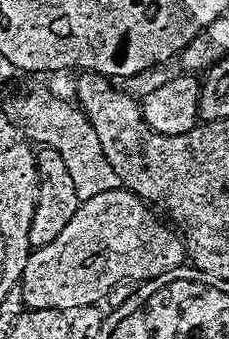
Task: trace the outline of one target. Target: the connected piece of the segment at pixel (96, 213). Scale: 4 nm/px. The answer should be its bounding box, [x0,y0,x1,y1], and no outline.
[21,188,185,312]

